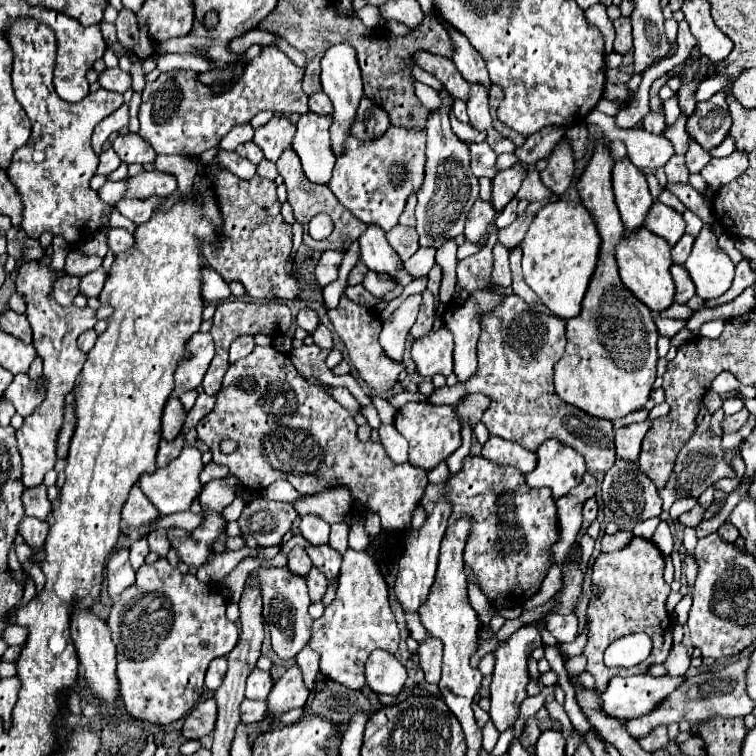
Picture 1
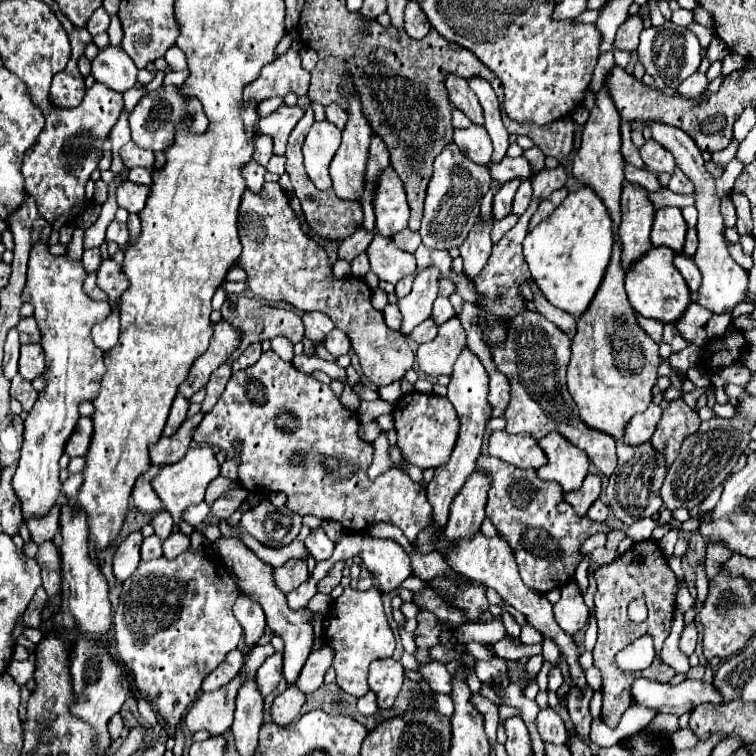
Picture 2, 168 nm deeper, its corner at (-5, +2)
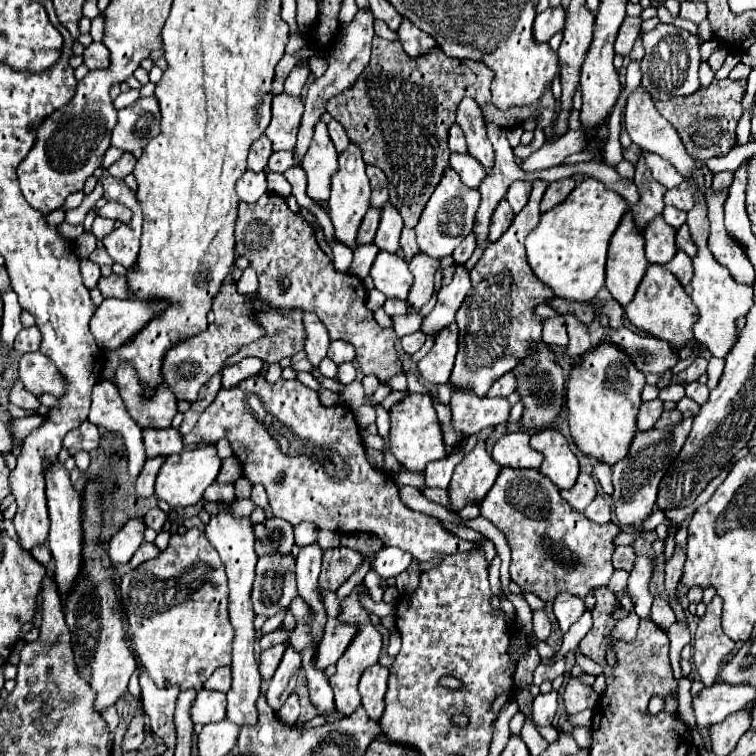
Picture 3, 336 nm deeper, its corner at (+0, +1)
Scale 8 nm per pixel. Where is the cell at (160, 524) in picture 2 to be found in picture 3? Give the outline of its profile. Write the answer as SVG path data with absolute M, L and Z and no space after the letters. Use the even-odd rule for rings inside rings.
M154 507L154 509L150 509L150 511L144 515L144 523L146 523L146 527L154 529L156 533L162 531L162 525L166 523L166 519L168 519L168 515L166 515L160 507Z

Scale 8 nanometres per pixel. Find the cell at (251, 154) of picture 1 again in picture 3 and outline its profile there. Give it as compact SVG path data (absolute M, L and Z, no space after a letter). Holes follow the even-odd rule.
M266 135L258 137L258 139L252 143L250 153L248 153L248 169L250 169L250 171L264 171L270 155L272 155L272 143L268 141Z

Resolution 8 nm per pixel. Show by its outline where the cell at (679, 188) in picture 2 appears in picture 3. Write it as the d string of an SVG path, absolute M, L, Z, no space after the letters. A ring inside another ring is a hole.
M684 181L682 185L666 191L666 197L664 197L664 203L666 205L672 205L684 213L688 213L688 209L692 209L694 205L694 193L692 193L692 187Z

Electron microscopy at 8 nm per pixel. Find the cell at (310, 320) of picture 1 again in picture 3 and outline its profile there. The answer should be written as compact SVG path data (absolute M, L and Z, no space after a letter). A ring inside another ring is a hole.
M304 313L304 327L306 327L306 355L308 361L318 367L320 361L326 357L330 337L324 329L322 321L314 313Z

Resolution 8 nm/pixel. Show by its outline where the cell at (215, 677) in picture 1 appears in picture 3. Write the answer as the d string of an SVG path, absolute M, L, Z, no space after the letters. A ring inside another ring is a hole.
M218 667L204 683L204 689L214 689L214 691L222 691L222 693L228 693L230 689L230 669L228 667Z

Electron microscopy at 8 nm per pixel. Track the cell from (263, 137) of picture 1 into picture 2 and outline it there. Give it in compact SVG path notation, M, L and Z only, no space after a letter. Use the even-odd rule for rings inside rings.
M279 106L273 114L259 120L259 134L267 134L273 138L273 152L277 156L285 154L287 138L295 124L303 118L303 108L299 106Z

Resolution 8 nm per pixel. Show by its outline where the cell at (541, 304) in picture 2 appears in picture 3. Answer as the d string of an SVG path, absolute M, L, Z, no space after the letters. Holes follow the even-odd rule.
M562 317L556 319L544 319L544 329L542 329L542 341L546 345L556 345L556 347L566 347L568 345L568 333Z

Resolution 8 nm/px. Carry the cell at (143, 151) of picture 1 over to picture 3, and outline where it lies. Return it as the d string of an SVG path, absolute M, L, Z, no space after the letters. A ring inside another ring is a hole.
M124 153L114 165L108 167L108 173L116 179L124 179L126 175L130 175L134 171L134 165L136 165L136 159L132 153Z

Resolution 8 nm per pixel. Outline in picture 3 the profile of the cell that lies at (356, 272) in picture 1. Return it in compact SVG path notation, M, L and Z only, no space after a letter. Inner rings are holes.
M368 243L368 245L358 245L358 249L354 251L354 261L352 261L352 267L350 267L350 273L364 279L378 255L378 247L374 243Z

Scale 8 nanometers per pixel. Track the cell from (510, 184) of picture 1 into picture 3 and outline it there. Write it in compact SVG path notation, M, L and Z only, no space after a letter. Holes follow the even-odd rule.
M500 201L500 205L496 207L494 215L492 215L492 225L490 225L490 235L488 235L488 241L498 241L502 237L502 233L506 233L506 229L510 227L514 219L514 213L512 213L512 207L508 205L508 201Z

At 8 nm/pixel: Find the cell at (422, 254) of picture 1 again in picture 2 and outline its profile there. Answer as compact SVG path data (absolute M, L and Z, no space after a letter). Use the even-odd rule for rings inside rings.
M417 272L411 274L411 276L405 276L405 278L401 278L401 280L397 282L397 286L395 286L395 294L397 294L399 298L403 298L403 296L407 296L407 294L411 292L411 284L413 284L415 276L417 276Z

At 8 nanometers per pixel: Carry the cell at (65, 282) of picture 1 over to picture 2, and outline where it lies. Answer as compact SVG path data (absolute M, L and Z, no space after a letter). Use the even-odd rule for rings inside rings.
M89 248L83 252L83 268L87 274L95 274L99 264L101 264L101 254L99 254L99 248Z

